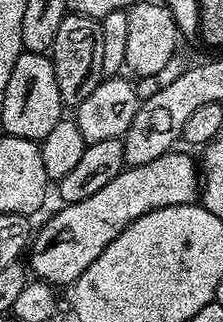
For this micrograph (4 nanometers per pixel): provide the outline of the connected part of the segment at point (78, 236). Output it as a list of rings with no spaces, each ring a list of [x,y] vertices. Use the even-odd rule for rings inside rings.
[[[171,149],[166,154],[156,157],[156,161],[148,161],[144,165],[127,166],[116,177],[112,177],[112,181],[108,181],[104,189],[92,193],[92,197],[84,197],[84,201],[79,203],[59,206],[59,211],[39,231],[37,228],[28,247],[29,270],[39,280],[45,280],[51,285],[59,285],[58,283],[72,285],[82,276],[84,269],[88,269],[88,265],[92,265],[92,261],[96,261],[96,257],[100,257],[100,253],[104,253],[104,249],[108,249],[108,245],[112,245],[112,241],[116,241],[116,237],[120,237],[120,233],[124,233],[124,229],[132,225],[132,221],[144,217],[149,211],[195,202],[199,195],[199,168],[195,160],[193,163],[188,156],[181,155],[178,149]]]

